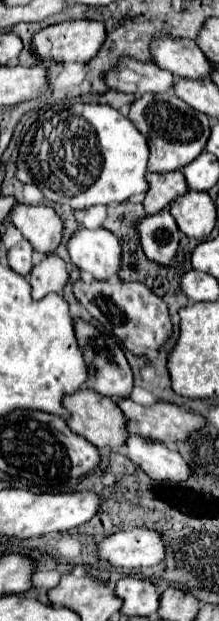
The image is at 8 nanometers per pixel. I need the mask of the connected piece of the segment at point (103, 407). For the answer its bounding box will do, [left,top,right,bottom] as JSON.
[63,389,129,451]

